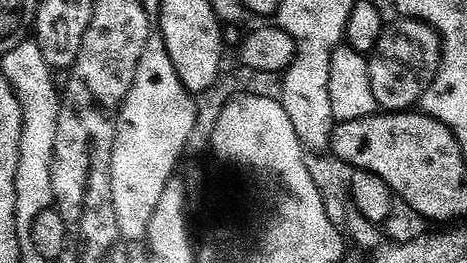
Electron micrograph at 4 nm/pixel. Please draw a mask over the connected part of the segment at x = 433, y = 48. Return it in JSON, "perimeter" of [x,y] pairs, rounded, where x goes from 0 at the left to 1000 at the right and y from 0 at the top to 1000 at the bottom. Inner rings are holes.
{"perimeter":[[[874,76],[867,95],[846,125],[824,125],[803,183],[803,213],[790,232],[792,308],[797,346],[809,403],[831,430],[878,426],[916,346],[944,255],[944,217],[953,209],[949,148],[934,110],[904,80]]]}

